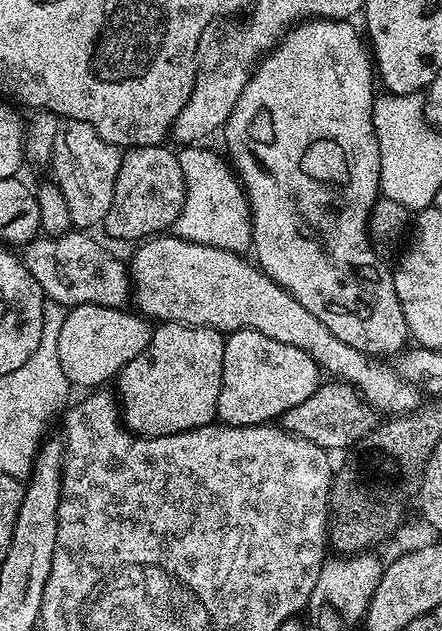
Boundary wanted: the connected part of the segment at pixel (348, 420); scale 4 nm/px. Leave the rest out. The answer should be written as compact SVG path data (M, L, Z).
M333 379L322 382L312 397L287 410L280 416L279 423L284 431L293 432L313 441L321 448L334 451L358 446L362 439L378 426L379 415L355 387Z

